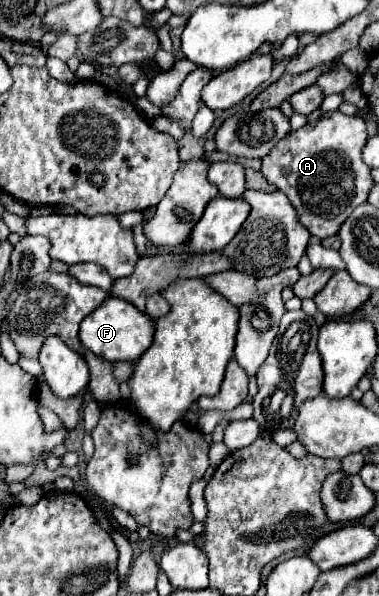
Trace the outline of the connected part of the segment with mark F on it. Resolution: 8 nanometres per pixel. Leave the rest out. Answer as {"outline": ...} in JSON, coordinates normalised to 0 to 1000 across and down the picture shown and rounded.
{"outline":[[[282,497],[272,513],[261,513],[251,523],[240,523],[219,540],[208,554],[208,567],[230,587],[256,594],[261,601],[277,601],[288,607],[314,604],[361,604],[404,574],[409,557],[409,537],[393,534],[383,523],[361,520],[346,507],[330,507],[319,500]]]}

